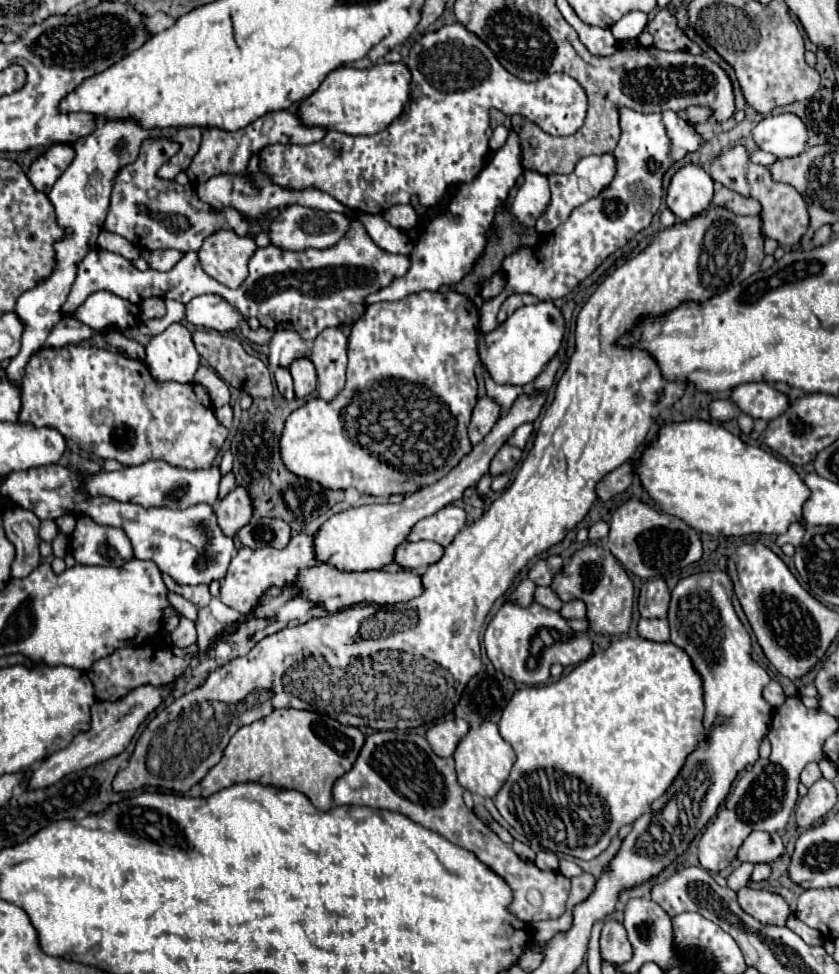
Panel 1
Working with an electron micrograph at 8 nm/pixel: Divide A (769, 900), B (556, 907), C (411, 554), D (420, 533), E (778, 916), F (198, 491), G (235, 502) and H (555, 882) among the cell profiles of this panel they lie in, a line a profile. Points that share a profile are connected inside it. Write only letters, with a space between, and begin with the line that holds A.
A E
B H
C
D
F
G

